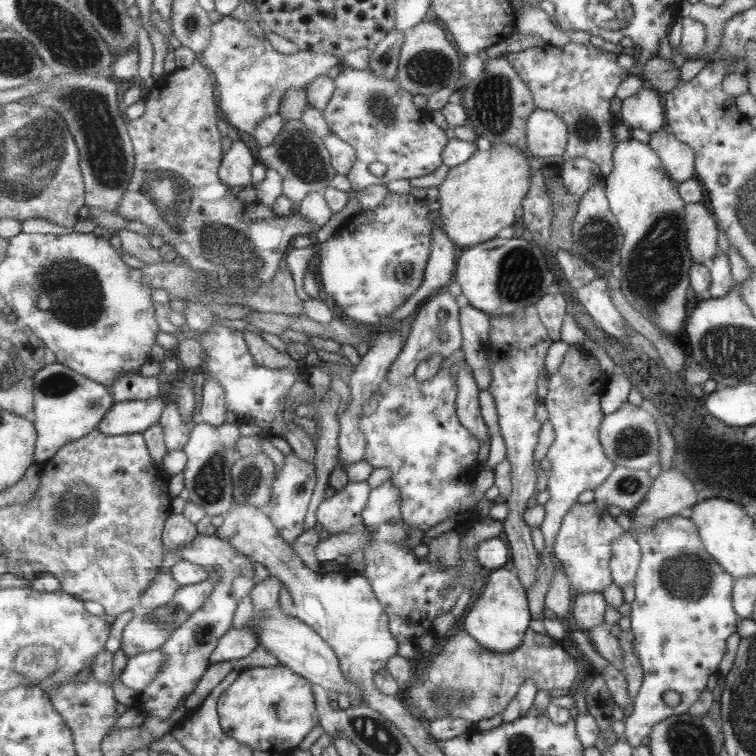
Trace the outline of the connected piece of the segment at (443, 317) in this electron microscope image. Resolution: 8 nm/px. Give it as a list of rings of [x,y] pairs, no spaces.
[[[447,287],[436,292],[431,298],[428,298],[420,306],[420,311],[416,314],[413,323],[412,332],[407,340],[405,352],[400,359],[393,365],[390,370],[388,379],[398,385],[404,379],[408,379],[415,373],[418,364],[423,362],[430,356],[444,356],[445,359],[450,357],[454,352],[458,351],[463,345],[461,334],[461,323],[459,320],[459,310],[456,298],[450,294]]]

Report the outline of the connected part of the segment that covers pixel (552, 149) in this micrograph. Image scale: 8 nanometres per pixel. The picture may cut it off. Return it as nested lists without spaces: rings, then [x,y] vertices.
[[[536,107],[527,122],[527,142],[530,152],[540,158],[565,158],[568,127],[556,112]]]

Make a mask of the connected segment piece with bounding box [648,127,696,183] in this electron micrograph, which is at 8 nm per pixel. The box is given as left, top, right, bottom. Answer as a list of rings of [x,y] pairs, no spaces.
[[[665,127],[651,134],[648,144],[658,153],[666,172],[679,183],[695,178],[695,152]]]

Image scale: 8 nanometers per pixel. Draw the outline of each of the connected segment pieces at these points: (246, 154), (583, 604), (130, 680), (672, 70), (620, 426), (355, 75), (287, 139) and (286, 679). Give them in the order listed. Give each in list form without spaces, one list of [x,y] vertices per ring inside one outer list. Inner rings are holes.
[[[242,139],[231,143],[227,151],[226,160],[220,168],[219,176],[230,186],[255,187],[253,170],[258,164],[254,150]]]
[[[586,592],[573,600],[571,611],[579,628],[587,632],[592,627],[605,622],[606,608],[608,603],[602,592]]]
[[[163,648],[130,657],[121,675],[124,684],[137,692],[146,690],[164,671],[166,657]]]
[[[660,56],[650,58],[640,75],[648,86],[652,86],[660,94],[671,92],[680,81],[680,70],[676,64]]]
[[[630,402],[622,404],[616,412],[606,414],[599,431],[599,440],[606,456],[615,465],[634,470],[650,470],[659,461],[660,442],[655,415]]]
[[[343,66],[335,79],[336,93],[325,115],[332,130],[357,150],[357,163],[348,174],[353,189],[361,191],[372,185],[387,185],[392,180],[400,179],[412,182],[414,178],[432,174],[443,165],[448,136],[440,125],[436,126],[430,118],[424,118],[424,112],[414,106],[414,94],[404,89],[398,78],[390,80],[371,68],[358,70]],[[422,128],[430,128],[434,132],[414,132]],[[374,162],[388,166],[384,176],[376,176],[370,170]]]
[[[303,118],[287,119],[286,127],[276,138],[276,143],[261,147],[259,158],[270,169],[278,169],[284,175],[284,195],[290,196],[298,207],[312,192],[326,194],[332,180],[339,174],[334,166],[333,154],[327,146],[325,138],[310,129],[309,124],[306,124]]]
[[[284,664],[242,672],[232,688],[222,695],[219,711],[223,727],[230,736],[242,744],[276,755],[300,747],[320,725],[318,696],[313,682]]]

